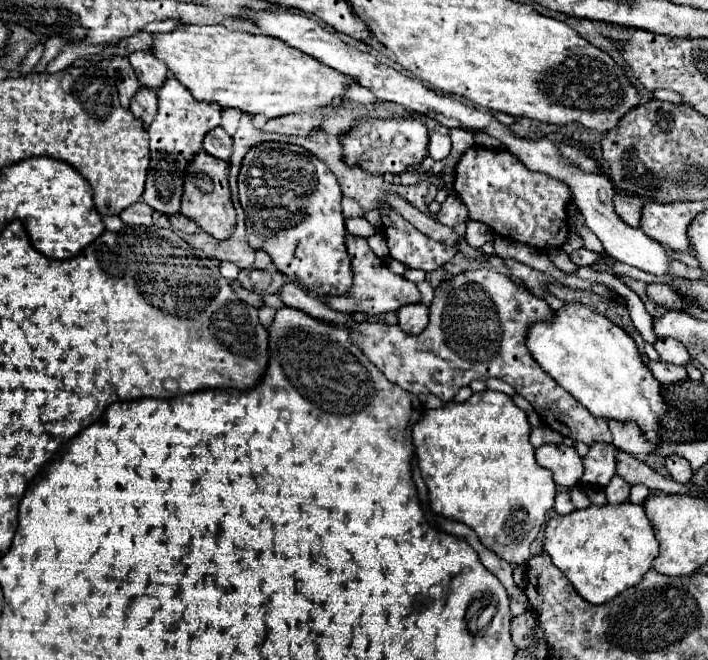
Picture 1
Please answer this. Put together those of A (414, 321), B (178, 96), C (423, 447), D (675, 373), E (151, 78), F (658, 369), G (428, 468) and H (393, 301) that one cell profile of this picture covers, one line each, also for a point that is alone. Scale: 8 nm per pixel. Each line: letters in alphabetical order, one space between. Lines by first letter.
A
B
C G
D F
E
H

